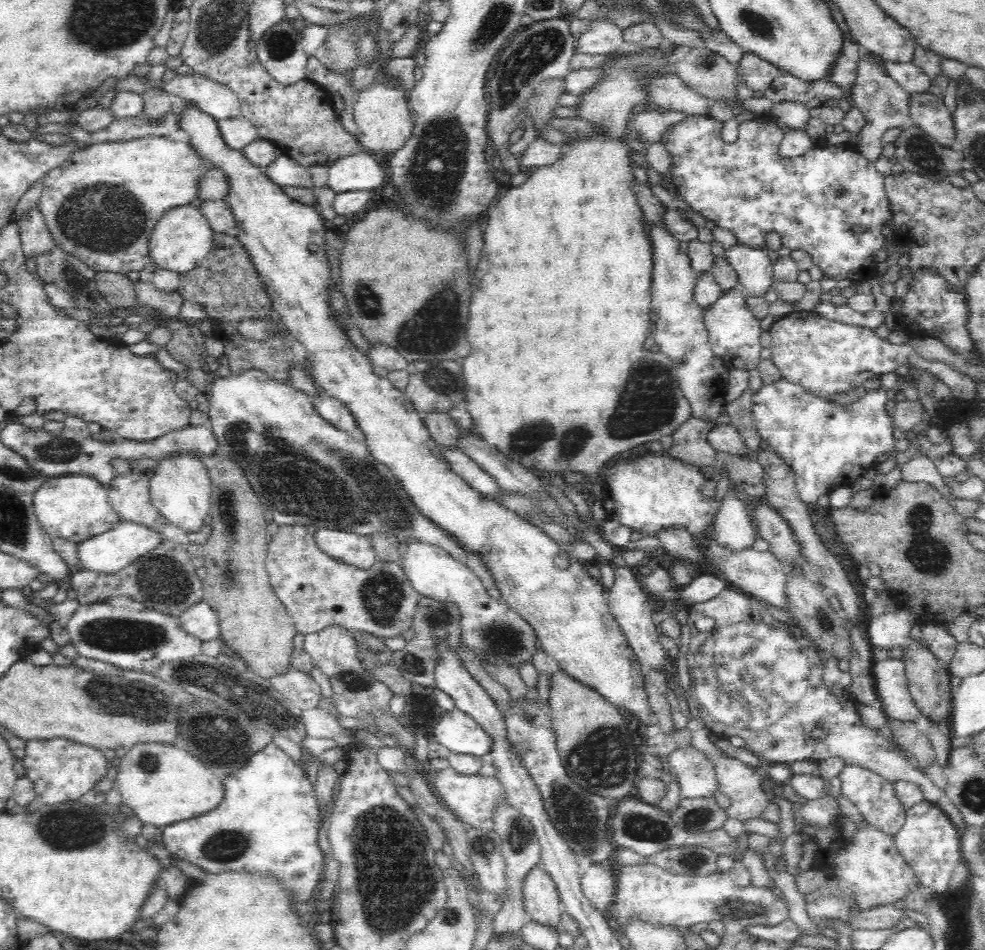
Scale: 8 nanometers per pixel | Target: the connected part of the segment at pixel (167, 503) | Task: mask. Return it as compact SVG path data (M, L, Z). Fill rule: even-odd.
M172 456L158 462L158 470L150 481L150 496L154 508L166 521L186 534L194 534L203 528L203 520L208 516L211 507L211 482L201 460L189 456Z

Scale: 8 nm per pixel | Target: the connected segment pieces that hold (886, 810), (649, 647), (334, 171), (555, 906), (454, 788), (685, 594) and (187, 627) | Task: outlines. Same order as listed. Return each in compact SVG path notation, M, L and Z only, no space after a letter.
M845 764L839 772L841 780L841 794L846 800L854 804L870 827L880 833L894 836L904 826L907 811L899 802L894 790L894 782L882 778L881 774L868 770L857 764Z
M621 561L614 564L614 582L608 588L605 598L608 610L615 618L618 627L622 629L622 634L626 637L629 647L637 656L640 666L643 669L663 669L666 662L667 651L660 643L660 634L656 631L652 621L652 603L649 594L638 583L631 567L626 566Z
M359 149L350 153L328 166L326 186L336 195L345 191L366 190L376 192L382 188L388 178L385 165L376 162L378 156Z
M540 865L525 876L521 888L526 912L538 924L559 928L562 905L552 878Z
M450 767L441 770L432 770L431 775L434 779L432 792L436 792L436 798L442 802L456 819L472 829L489 831L492 829L492 812L494 804L502 798L506 798L506 793L502 785L498 783L496 777L484 778L476 775L460 774Z
M704 573L695 578L690 584L678 589L678 600L689 607L718 596L728 587L728 582L724 578L720 579L718 576Z
M202 601L185 610L178 618L180 627L200 644L219 638L218 617L208 603Z

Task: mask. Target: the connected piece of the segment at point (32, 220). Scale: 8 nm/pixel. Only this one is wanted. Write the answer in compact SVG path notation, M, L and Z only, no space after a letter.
M37 206L16 223L21 232L21 248L29 264L55 247L54 239Z

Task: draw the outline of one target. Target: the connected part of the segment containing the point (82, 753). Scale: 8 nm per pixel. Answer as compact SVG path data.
M65 738L28 740L24 742L24 748L24 776L32 781L37 802L46 806L78 801L80 796L94 789L96 783L106 776L106 769L109 767L106 762L111 758L101 750Z

